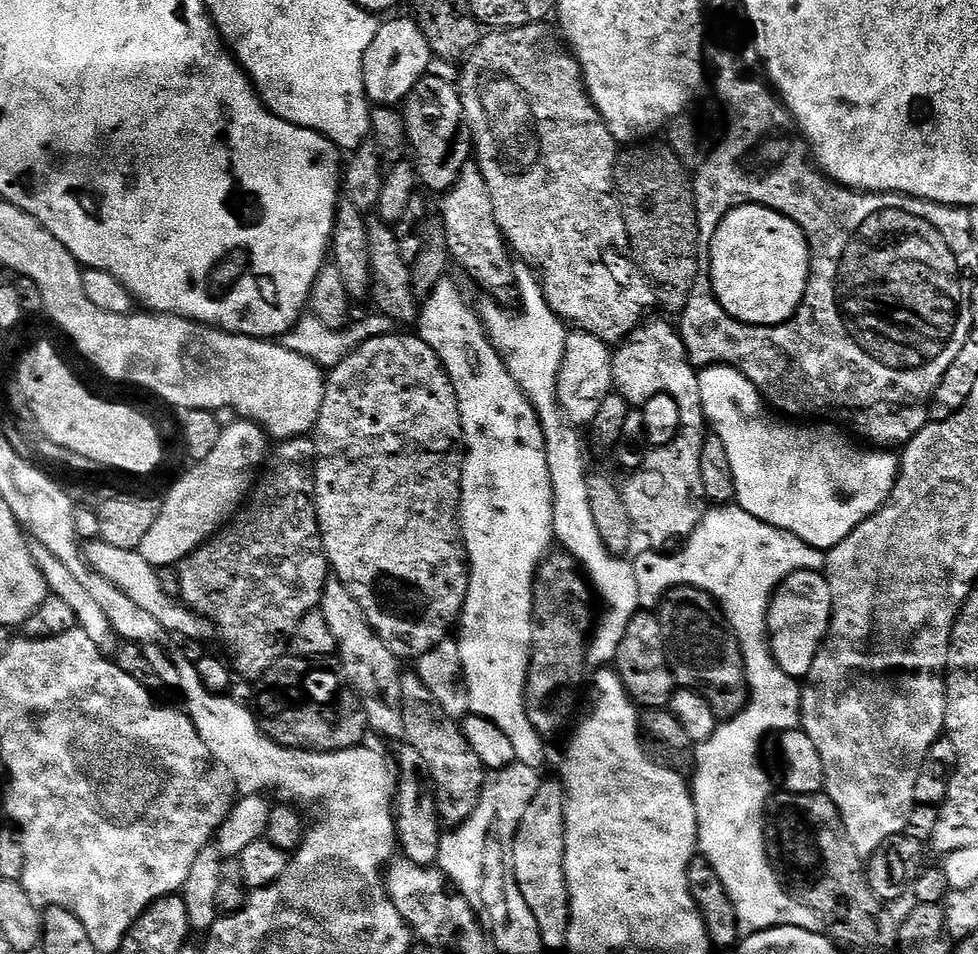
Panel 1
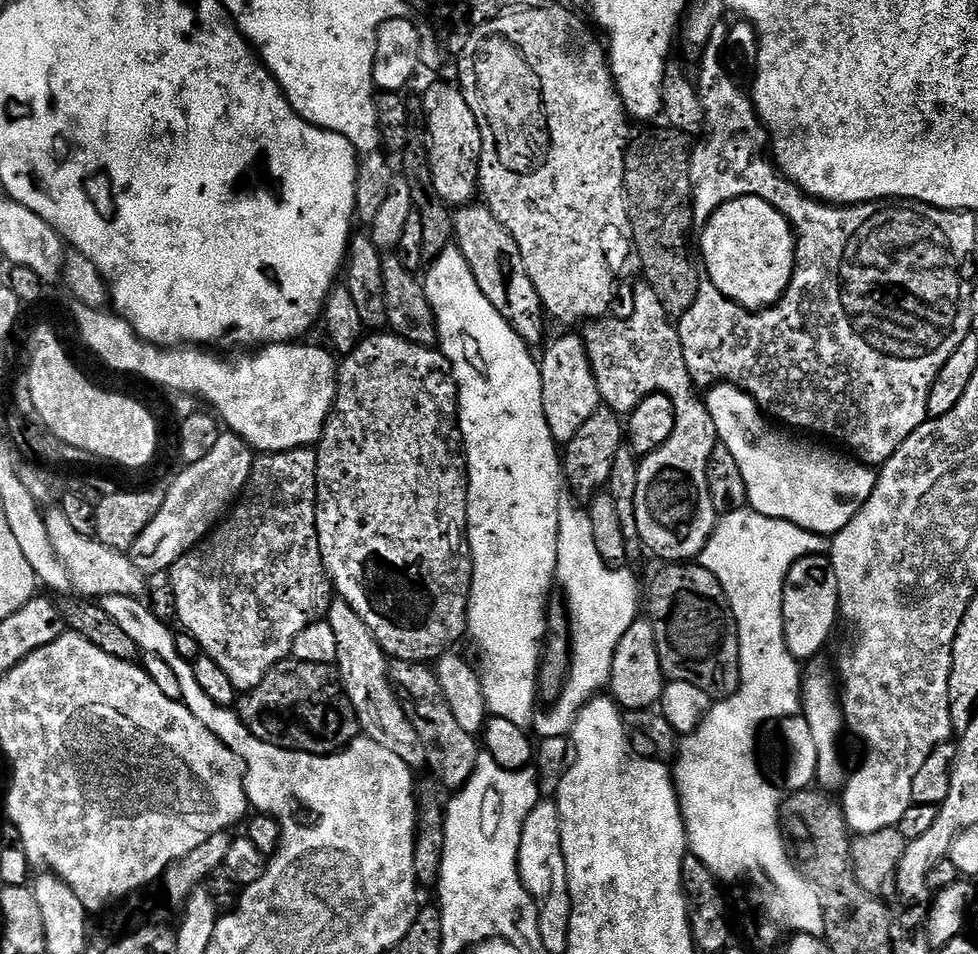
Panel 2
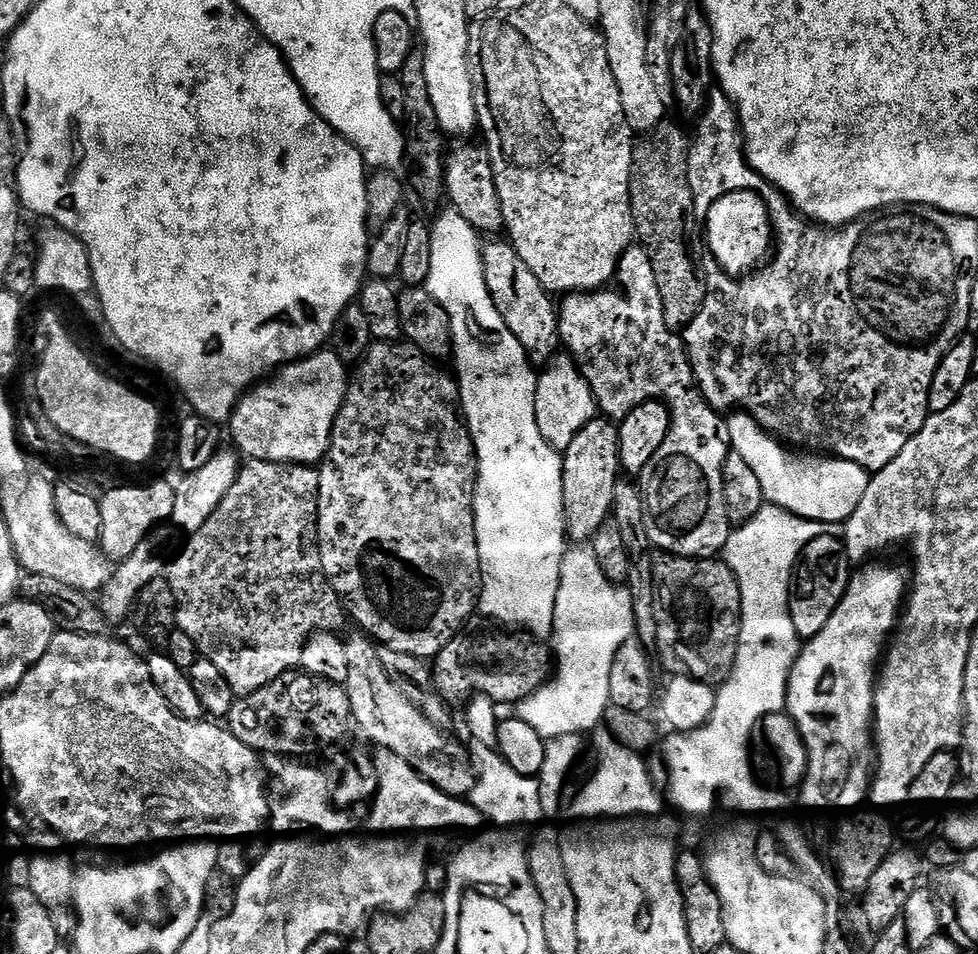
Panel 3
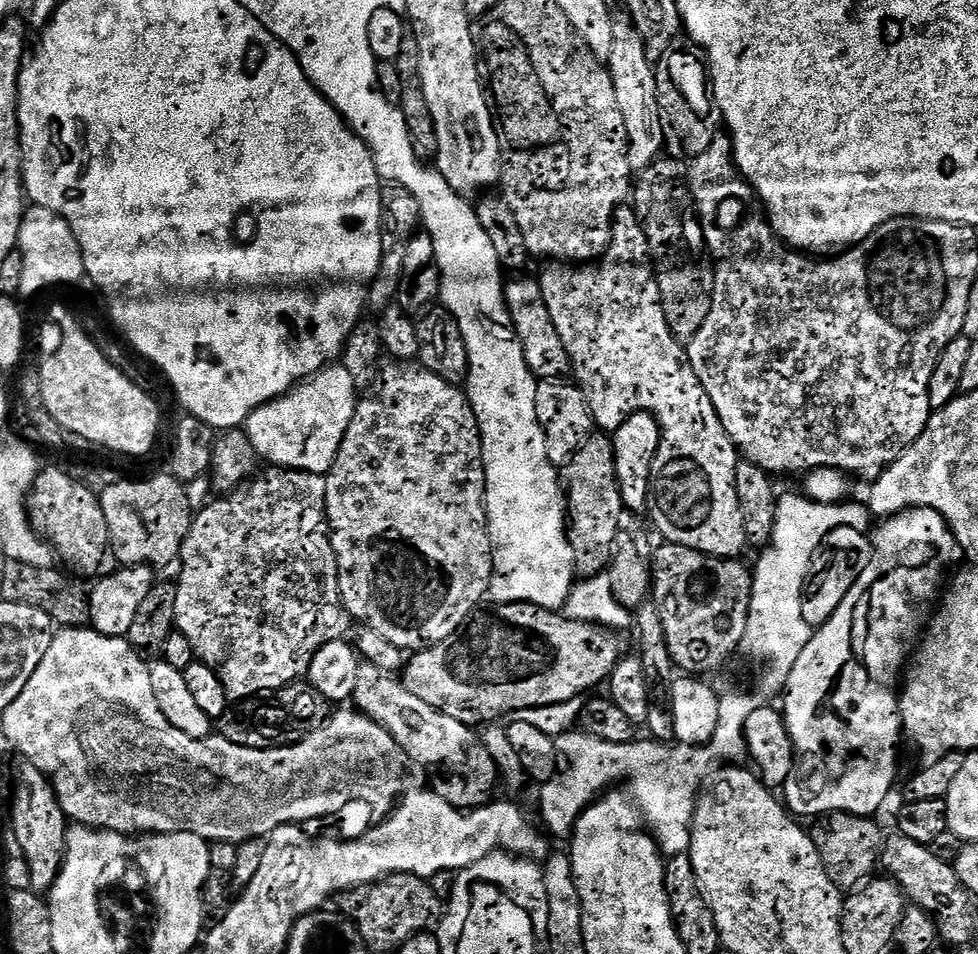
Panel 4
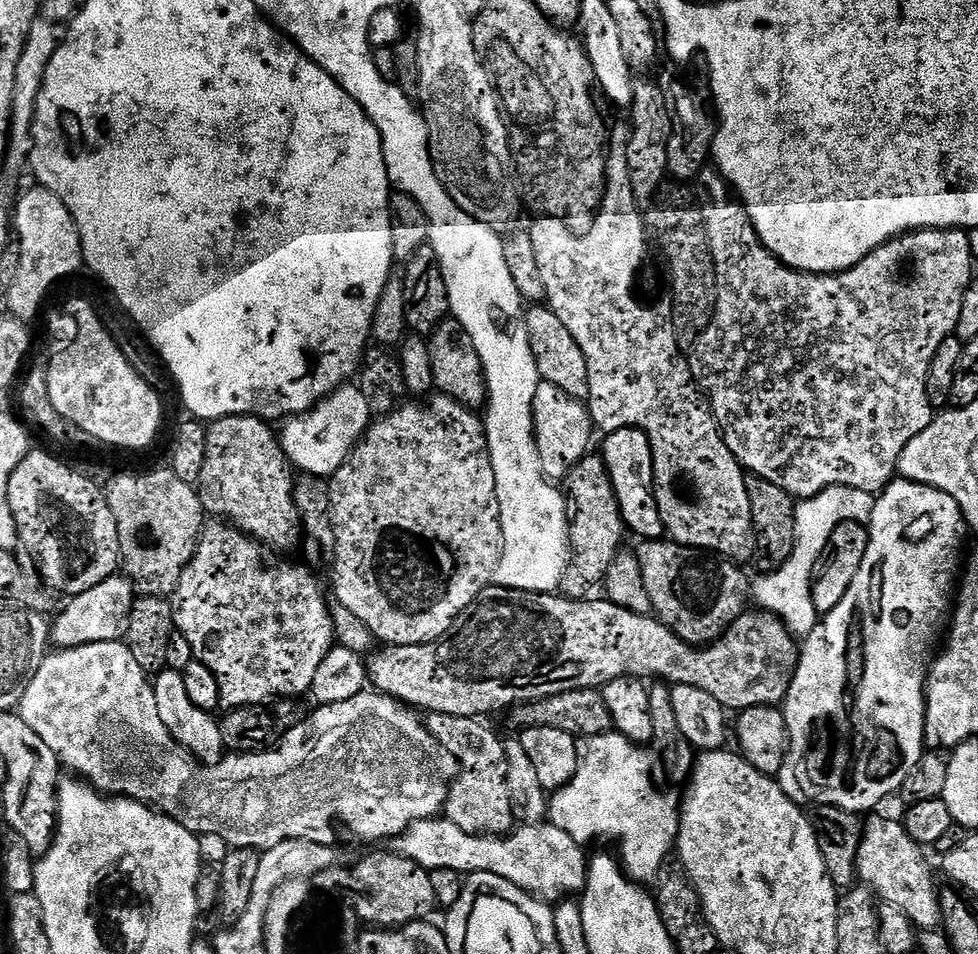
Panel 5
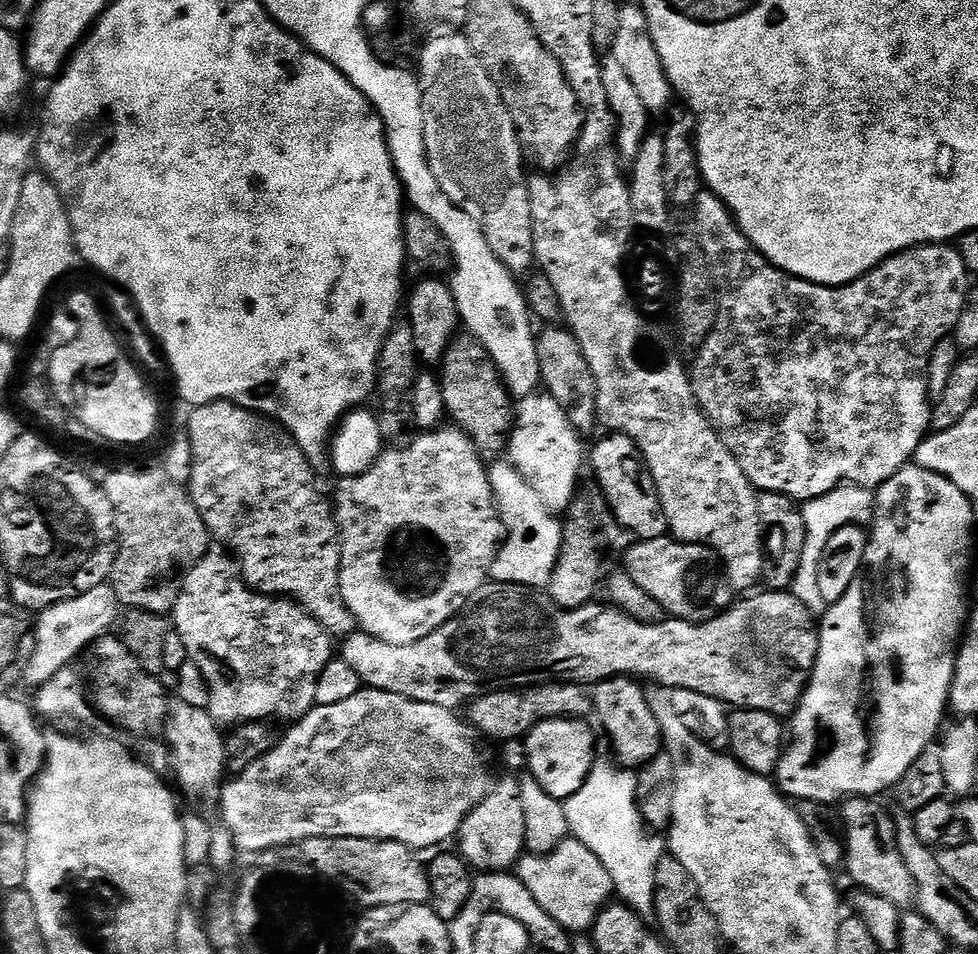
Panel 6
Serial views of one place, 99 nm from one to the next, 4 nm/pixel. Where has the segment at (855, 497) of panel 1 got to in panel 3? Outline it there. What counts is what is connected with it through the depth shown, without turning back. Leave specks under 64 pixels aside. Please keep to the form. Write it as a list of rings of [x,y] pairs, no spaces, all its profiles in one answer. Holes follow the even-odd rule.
[[[740,412],[727,417],[728,443],[731,451],[739,454],[754,470],[754,475],[762,485],[762,494],[765,501],[771,507],[781,508],[787,512],[793,512],[804,520],[815,520],[818,524],[831,526],[843,525],[858,510],[858,502],[862,502],[862,494],[866,494],[866,486],[870,474],[862,466],[858,466],[849,460],[829,458],[824,454],[804,454],[808,456],[795,456],[791,447],[785,446],[777,437],[767,433],[761,428],[760,423],[753,416]]]

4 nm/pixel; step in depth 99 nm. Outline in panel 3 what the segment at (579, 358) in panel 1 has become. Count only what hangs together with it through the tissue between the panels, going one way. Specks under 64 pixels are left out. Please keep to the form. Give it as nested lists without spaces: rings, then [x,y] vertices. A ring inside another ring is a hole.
[[[557,355],[556,359],[537,375],[534,414],[538,418],[538,430],[542,438],[561,454],[568,449],[570,442],[574,442],[574,438],[578,438],[582,426],[597,419],[598,409],[594,394],[571,356]]]

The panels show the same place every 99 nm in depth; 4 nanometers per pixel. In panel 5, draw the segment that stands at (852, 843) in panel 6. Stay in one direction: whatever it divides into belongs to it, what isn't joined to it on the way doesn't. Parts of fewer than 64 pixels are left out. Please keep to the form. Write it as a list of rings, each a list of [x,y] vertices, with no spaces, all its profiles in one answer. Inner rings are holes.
[[[880,814],[869,815],[862,824],[862,839],[856,859],[857,879],[871,888],[883,903],[902,911],[917,929],[939,929],[943,923],[939,891],[924,858],[925,849],[916,844],[899,819],[887,820],[876,815]]]

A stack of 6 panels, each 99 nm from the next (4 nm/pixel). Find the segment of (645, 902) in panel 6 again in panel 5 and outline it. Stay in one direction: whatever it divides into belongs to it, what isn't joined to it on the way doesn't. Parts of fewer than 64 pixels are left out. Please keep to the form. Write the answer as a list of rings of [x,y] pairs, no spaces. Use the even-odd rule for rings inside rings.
[[[615,730],[607,732],[606,734],[594,734],[593,736],[581,736],[576,742],[576,773],[574,778],[570,778],[570,782],[566,782],[566,786],[562,786],[558,791],[551,793],[548,802],[547,819],[550,824],[560,830],[564,830],[566,834],[570,834],[570,838],[574,842],[583,846],[588,846],[591,840],[613,840],[614,843],[620,847],[618,851],[618,859],[629,880],[636,881],[641,886],[648,886],[656,879],[656,875],[660,873],[660,868],[669,859],[668,851],[671,853],[676,847],[676,835],[680,829],[680,806],[678,803],[678,796],[672,790],[661,790],[652,780],[651,766],[652,756],[649,755],[641,745],[630,742],[622,735],[621,732]]]

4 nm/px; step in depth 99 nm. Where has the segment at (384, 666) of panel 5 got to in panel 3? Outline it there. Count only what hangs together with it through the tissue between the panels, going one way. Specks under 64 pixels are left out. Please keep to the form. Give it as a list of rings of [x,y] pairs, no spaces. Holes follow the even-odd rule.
[[[473,618],[466,625],[467,630],[461,630],[450,642],[446,642],[444,649],[434,658],[434,679],[441,698],[449,702],[455,700],[467,701],[473,694],[488,696],[492,701],[501,705],[515,705],[531,696],[541,684],[549,679],[554,668],[554,656],[547,647],[544,648],[539,639],[529,638],[527,635],[515,636],[515,631],[505,630],[487,618]]]

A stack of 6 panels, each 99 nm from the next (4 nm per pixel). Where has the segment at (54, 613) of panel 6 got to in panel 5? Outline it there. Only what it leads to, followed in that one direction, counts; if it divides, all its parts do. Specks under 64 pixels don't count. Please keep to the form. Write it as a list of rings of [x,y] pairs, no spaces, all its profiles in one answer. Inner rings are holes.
[[[123,574],[106,578],[94,590],[71,597],[68,605],[59,609],[50,624],[50,640],[57,649],[82,646],[86,643],[123,641],[128,634],[128,619],[134,599],[132,581]]]

